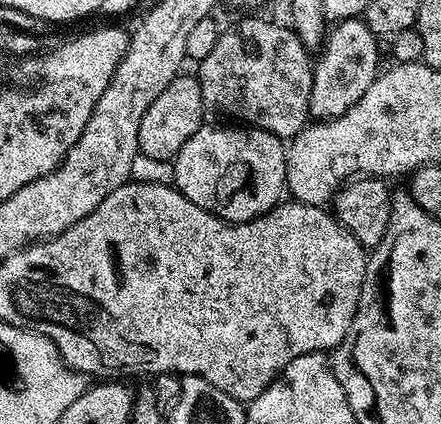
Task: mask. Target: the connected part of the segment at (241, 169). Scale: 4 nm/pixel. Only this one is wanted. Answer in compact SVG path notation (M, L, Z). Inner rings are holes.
M246 124L199 127L173 160L173 185L193 204L226 222L248 222L278 206L287 184L284 139Z

